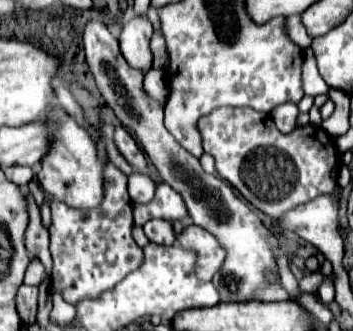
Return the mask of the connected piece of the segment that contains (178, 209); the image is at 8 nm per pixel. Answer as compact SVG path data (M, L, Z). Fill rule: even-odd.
M166 182L156 186L156 196L148 204L134 204L134 224L144 226L152 218L164 218L164 220L178 220L186 218L186 206L182 196L168 186Z

